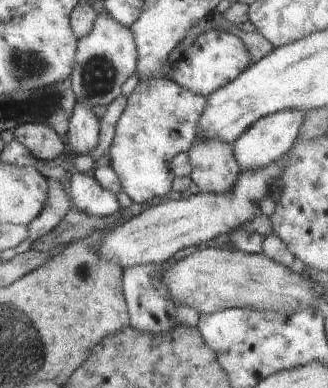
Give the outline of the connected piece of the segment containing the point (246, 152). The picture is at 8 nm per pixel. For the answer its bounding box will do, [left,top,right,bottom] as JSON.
[232,109,307,171]

